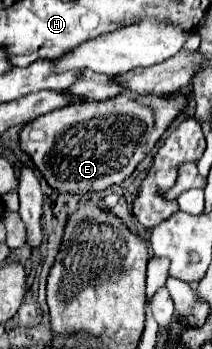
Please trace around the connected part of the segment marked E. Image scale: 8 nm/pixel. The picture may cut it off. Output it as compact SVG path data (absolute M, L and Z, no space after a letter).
M120 93L106 101L74 103L24 125L18 143L58 193L100 193L132 175L184 105L186 99L180 93L170 97Z

